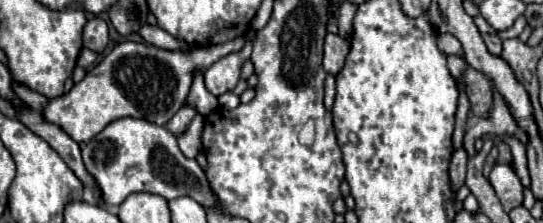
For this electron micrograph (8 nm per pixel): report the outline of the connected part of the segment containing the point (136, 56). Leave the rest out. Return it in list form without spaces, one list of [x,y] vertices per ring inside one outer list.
[[[253,30],[231,42],[219,46],[199,46],[189,52],[163,50],[141,42],[121,42],[67,94],[51,98],[39,112],[45,122],[57,124],[75,142],[89,142],[107,124],[125,116],[165,126],[173,118],[173,114],[185,106],[193,76],[199,68],[205,66],[205,54],[209,54],[211,66],[219,58],[231,52],[239,52],[251,34]]]

